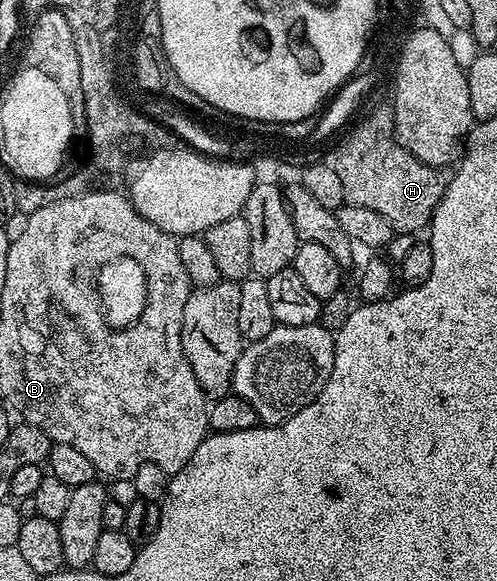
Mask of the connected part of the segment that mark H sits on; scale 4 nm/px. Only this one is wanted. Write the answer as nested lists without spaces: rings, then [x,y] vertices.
[[[391,113],[372,114],[365,122],[360,122],[352,130],[352,135],[336,150],[334,165],[338,177],[342,179],[342,192],[345,203],[358,208],[370,208],[378,212],[390,225],[393,231],[402,234],[415,235],[424,226],[432,221],[432,214],[438,208],[438,204],[444,195],[446,178],[437,167],[427,166],[419,162],[410,151],[396,138],[396,132],[392,125]]]

